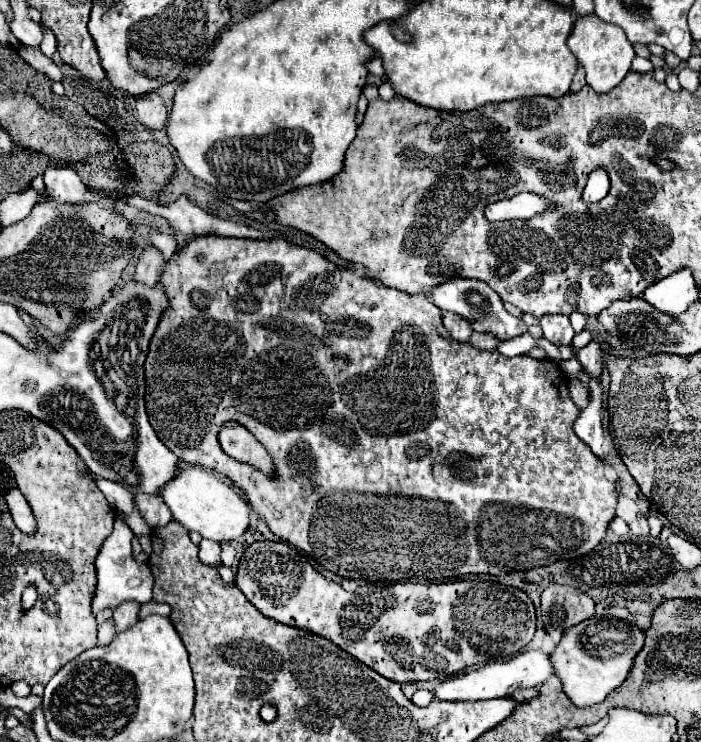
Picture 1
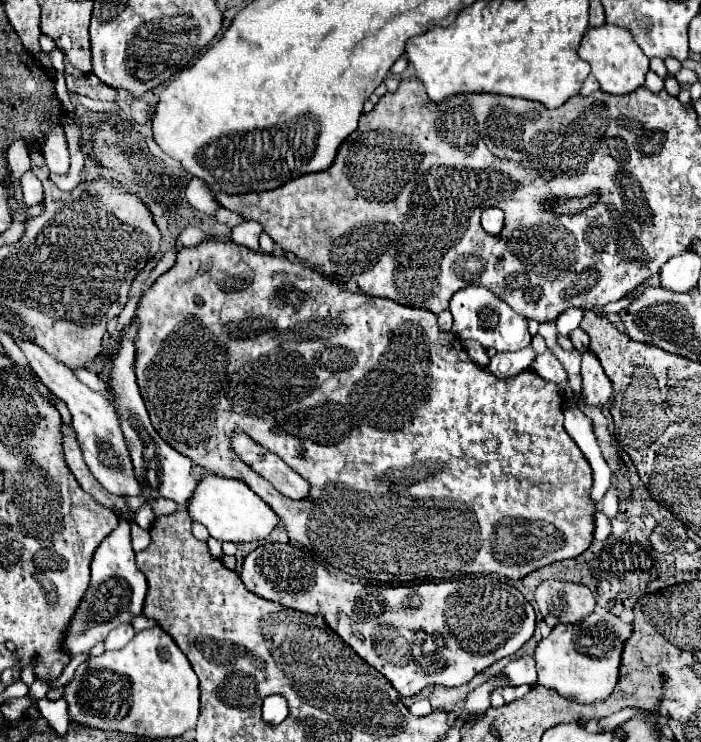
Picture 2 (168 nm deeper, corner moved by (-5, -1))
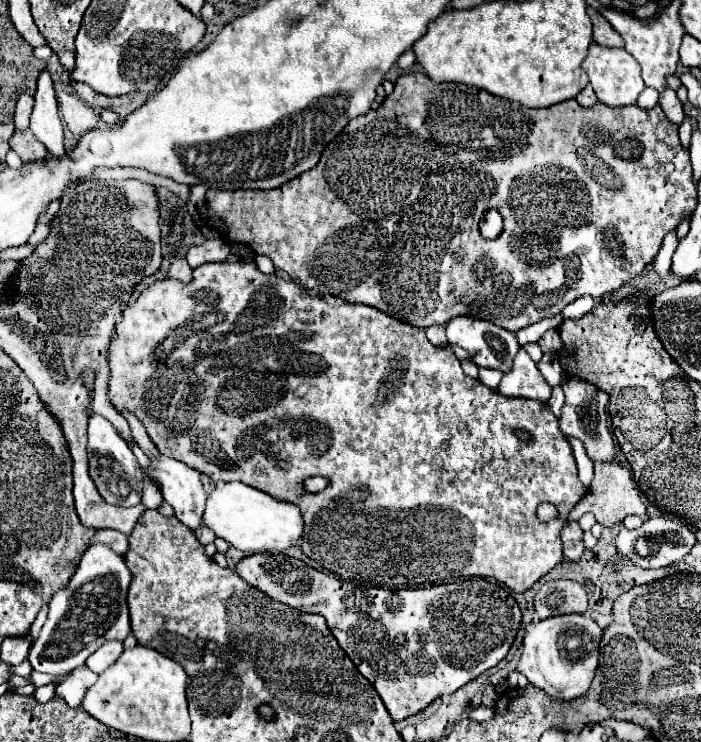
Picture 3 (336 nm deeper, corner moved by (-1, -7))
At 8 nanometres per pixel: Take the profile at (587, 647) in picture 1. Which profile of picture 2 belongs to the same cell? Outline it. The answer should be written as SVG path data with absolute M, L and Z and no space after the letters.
M597 607L581 623L559 623L535 647L535 667L539 683L555 689L561 697L577 703L593 703L607 699L619 679L623 643L631 635L631 625L613 613Z

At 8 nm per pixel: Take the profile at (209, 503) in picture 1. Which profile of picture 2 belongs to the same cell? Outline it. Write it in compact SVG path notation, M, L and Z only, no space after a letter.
M207 475L199 481L187 511L191 519L203 523L209 529L209 535L217 541L263 541L281 525L281 517L259 495L255 495L247 483L219 475Z

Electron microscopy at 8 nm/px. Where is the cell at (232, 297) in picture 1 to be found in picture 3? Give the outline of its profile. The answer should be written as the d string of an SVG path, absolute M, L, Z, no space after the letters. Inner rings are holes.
M233 259L233 261L221 261L221 263L203 263L199 267L193 269L193 279L189 283L183 283L179 279L163 279L163 281L157 281L153 285L149 285L147 289L141 291L139 299L135 301L135 305L129 305L123 315L121 315L121 321L117 323L117 337L115 341L111 343L111 351L109 351L109 367L111 367L111 381L109 381L109 399L111 403L117 407L117 409L129 409L133 411L141 423L145 425L149 437L153 439L155 447L159 449L159 453L167 455L167 457L173 457L177 461L183 461L185 465L197 469L199 473L205 473L209 475L213 481L241 481L245 485L251 485L267 495L271 495L273 499L277 501L285 501L285 503L293 503L301 509L301 515L303 515L303 537L301 537L301 549L303 553L313 559L315 563L319 563L323 569L331 571L333 575L345 579L345 581L355 581L359 579L359 583L363 583L363 587L421 587L421 585L431 585L431 583L451 583L455 579L461 579L461 577L489 577L489 579L495 579L499 583L505 583L511 591L515 593L521 593L521 591L527 591L531 589L547 571L551 571L555 565L559 565L563 561L563 541L561 541L561 529L563 525L567 523L567 515L571 513L571 509L583 499L583 495L587 493L587 489L581 485L579 477L577 477L577 465L575 465L575 457L573 457L573 451L571 451L571 445L569 441L565 439L565 435L561 433L559 429L559 421L557 417L553 415L553 411L549 409L547 403L541 403L541 401L533 401L533 399L523 399L523 397L505 397L501 395L499 391L495 389L489 389L485 387L479 379L471 379L463 373L461 369L461 361L457 359L457 355L447 349L447 347L435 347L429 343L427 335L425 335L425 329L419 329L419 327L413 327L409 323L403 323L399 319L393 319L389 315L385 315L383 311L379 309L373 309L369 305L351 305L347 301L339 303L339 305L329 305L327 301L323 301L321 297L311 297L307 293L307 289L303 289L301 285L293 283L293 281L285 281L281 279L279 275L263 275L255 261L243 261L243 259ZM197 321L219 321L215 323L213 327L209 329L197 329ZM515 431L527 431L531 439L517 439ZM315 475L321 475L325 479L329 479L329 485L327 489L319 491L319 493L305 493L301 483L303 479L307 477L315 477ZM539 503L553 503L557 507L557 517L543 523L537 519L537 505Z

